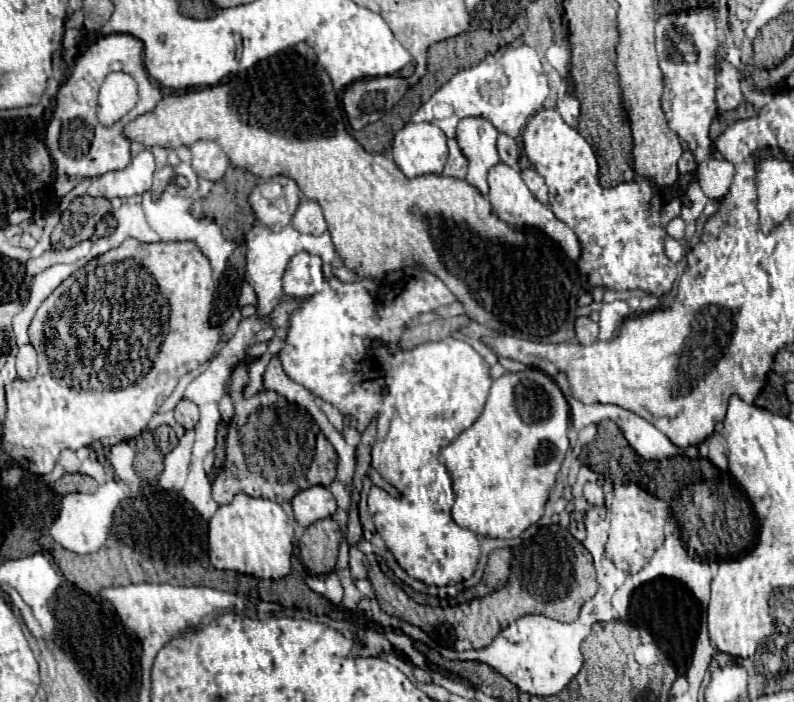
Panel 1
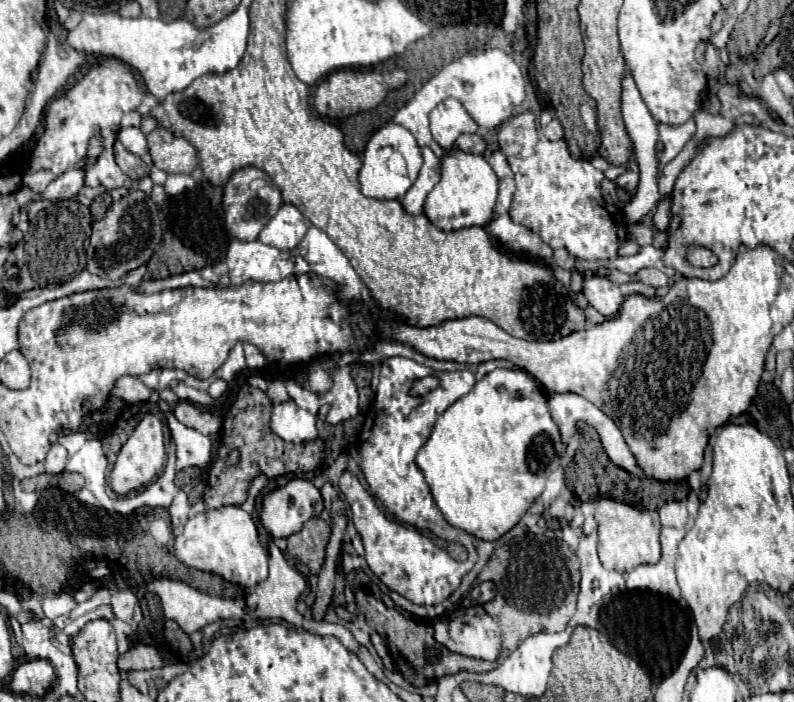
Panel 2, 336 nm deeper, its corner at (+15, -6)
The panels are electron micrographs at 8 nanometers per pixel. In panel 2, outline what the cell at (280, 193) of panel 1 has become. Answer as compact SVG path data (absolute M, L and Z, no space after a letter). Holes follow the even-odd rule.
M246 166L236 170L230 176L230 180L224 184L224 196L222 196L222 208L224 208L224 220L226 220L226 230L242 240L256 240L260 230L264 228L264 224L268 224L268 220L278 212L278 208L282 206L282 198L280 198L280 190L274 184L274 180L264 172L258 170L254 166Z

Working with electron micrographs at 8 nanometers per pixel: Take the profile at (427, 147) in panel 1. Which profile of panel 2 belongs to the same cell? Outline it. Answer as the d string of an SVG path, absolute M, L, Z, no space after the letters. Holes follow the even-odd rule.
M391 120L372 134L372 138L364 148L362 168L358 174L360 190L368 198L400 200L418 178L420 168L422 168L422 156L420 156L420 146L416 138L406 128L394 124Z

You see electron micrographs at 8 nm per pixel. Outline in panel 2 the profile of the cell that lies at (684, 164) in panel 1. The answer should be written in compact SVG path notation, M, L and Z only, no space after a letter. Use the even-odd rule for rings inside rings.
M626 170L624 174L620 174L620 176L614 180L614 184L620 186L620 188L624 188L624 190L628 190L630 194L634 194L636 188L638 188L638 172Z

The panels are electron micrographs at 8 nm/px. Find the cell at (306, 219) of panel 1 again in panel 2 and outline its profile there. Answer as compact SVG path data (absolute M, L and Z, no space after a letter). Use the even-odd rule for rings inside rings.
M282 204L278 214L262 228L258 240L280 250L294 248L306 234L308 224L300 210L292 204Z

